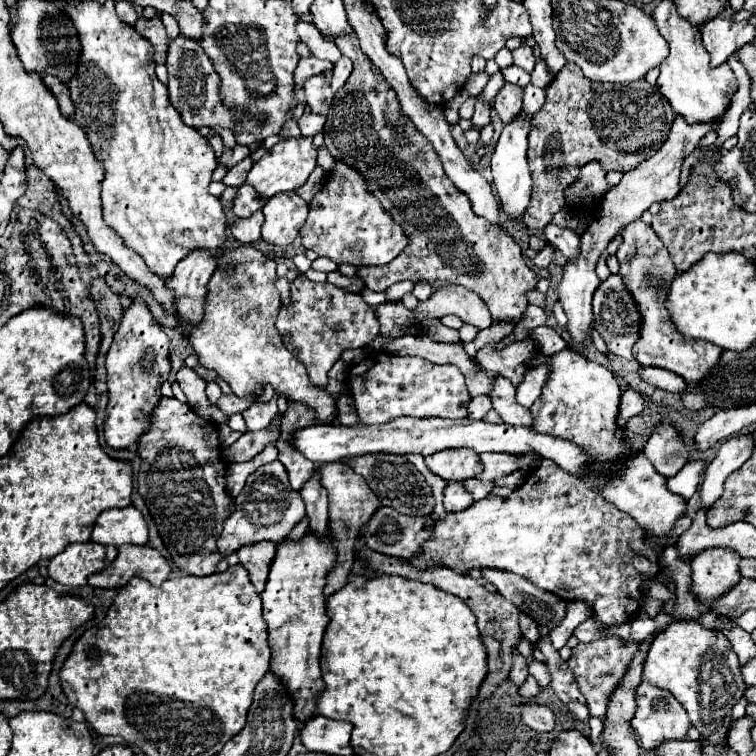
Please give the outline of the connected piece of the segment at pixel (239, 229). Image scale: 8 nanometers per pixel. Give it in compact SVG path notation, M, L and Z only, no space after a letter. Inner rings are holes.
M259 211L259 213L255 213L255 217L237 219L229 227L229 231L239 243L253 243L253 241L261 239L261 225L263 225L263 213Z

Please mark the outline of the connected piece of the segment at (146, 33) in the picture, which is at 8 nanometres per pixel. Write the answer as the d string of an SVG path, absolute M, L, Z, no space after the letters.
M141 17L135 23L135 31L153 45L153 49L155 49L155 63L165 63L169 39L167 39L167 33L165 33L165 27L163 27L161 19L159 17L153 17L153 19L143 19Z

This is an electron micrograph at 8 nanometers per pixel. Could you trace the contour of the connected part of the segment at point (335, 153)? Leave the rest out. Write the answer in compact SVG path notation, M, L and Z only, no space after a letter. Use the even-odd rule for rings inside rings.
M351 35L339 37L335 43L343 55L351 57L353 73L335 93L327 113L325 147L335 161L345 161L363 175L367 191L379 199L381 207L409 237L409 245L389 265L381 269L357 269L357 275L373 291L385 291L405 279L413 283L427 281L433 287L457 283L475 291L485 301L493 321L511 319L517 323L529 305L525 293L535 289L539 281L525 265L519 245L503 229L473 213L469 197L451 183L433 145L403 115L397 93L375 71L375 65L361 51L359 39ZM397 135L407 137L409 145L401 145Z

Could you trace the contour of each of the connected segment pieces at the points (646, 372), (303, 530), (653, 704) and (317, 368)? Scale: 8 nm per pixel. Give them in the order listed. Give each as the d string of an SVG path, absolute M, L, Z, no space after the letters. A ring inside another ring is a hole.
M641 367L639 375L649 385L663 389L663 391L671 391L671 393L683 393L683 385L687 385L685 379L679 377L677 373L671 373L671 371L659 369L659 367Z
M303 517L303 519L295 525L295 529L291 529L291 533L289 533L285 539L299 541L299 539L303 539L303 537L307 535L307 531L309 531L309 519L307 519L307 517Z
M641 683L637 691L637 711L631 721L631 727L635 729L641 747L653 749L653 745L659 745L659 741L665 741L665 739L685 739L691 723L689 723L687 711L679 701L675 701L675 697L671 697L671 693L667 693L665 689L653 683Z
M299 275L291 283L291 303L281 307L275 327L283 337L285 347L305 365L311 383L325 387L327 371L341 353L347 349L363 349L379 335L379 321L375 307L367 305L359 293L349 293L331 283L313 283L305 275Z

